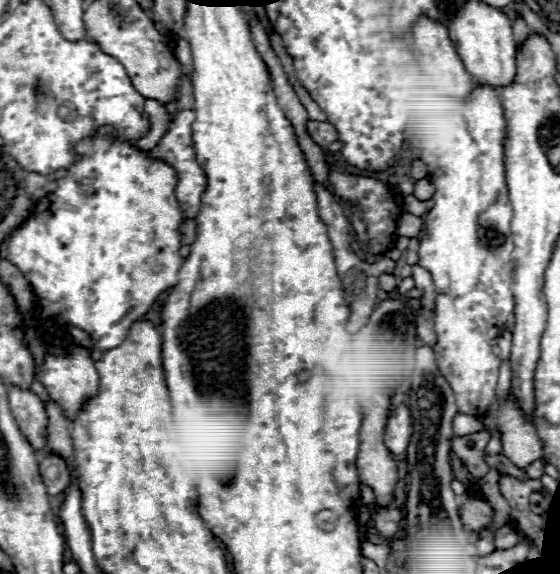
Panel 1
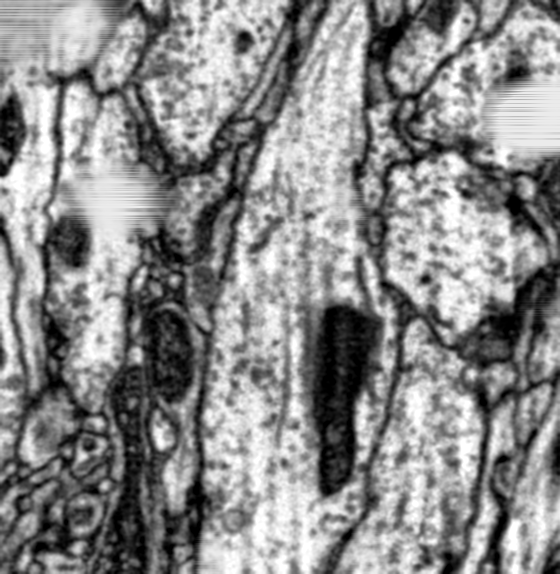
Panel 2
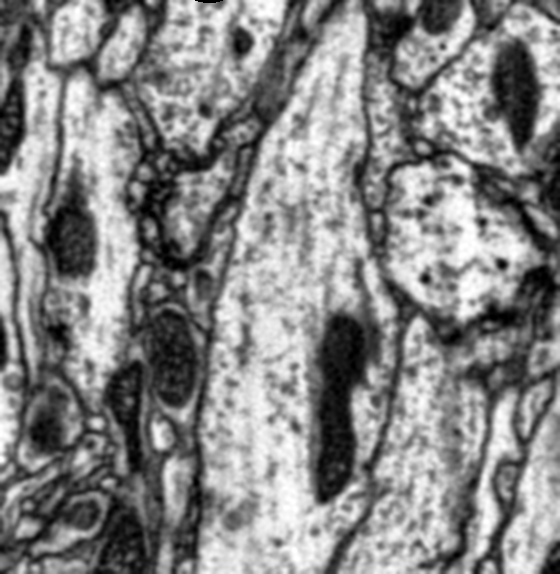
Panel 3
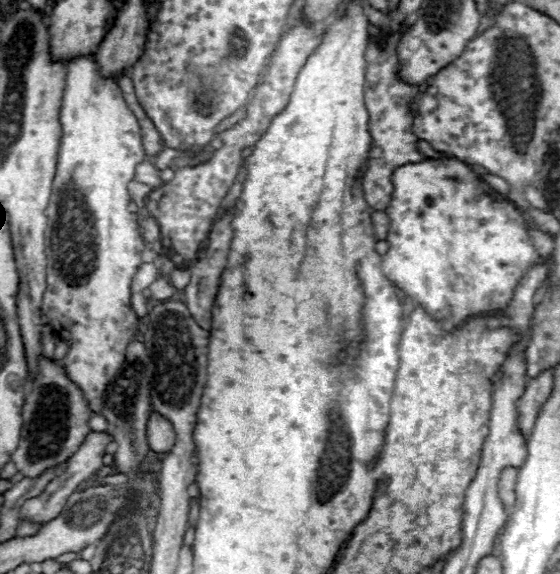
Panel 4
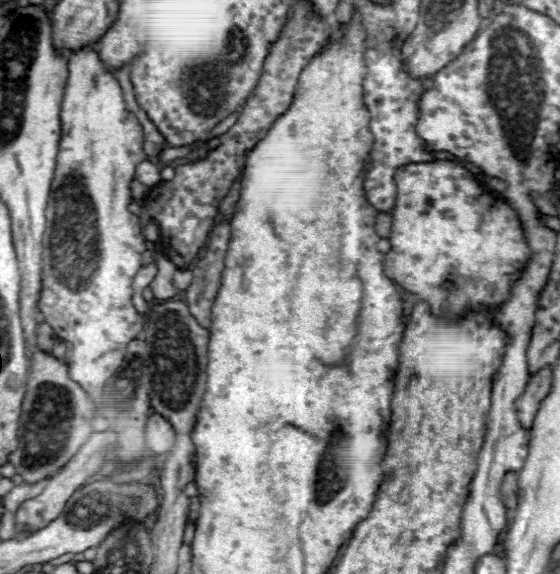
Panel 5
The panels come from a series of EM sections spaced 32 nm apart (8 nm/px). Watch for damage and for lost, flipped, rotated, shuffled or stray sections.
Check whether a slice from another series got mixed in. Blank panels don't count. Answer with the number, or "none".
none

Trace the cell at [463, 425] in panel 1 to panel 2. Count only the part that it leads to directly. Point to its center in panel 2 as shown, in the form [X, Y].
[97, 424]

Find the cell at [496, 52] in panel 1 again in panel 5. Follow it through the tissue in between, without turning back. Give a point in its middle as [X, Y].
[80, 19]

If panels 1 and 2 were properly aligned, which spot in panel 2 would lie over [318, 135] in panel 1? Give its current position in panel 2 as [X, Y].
[241, 135]

